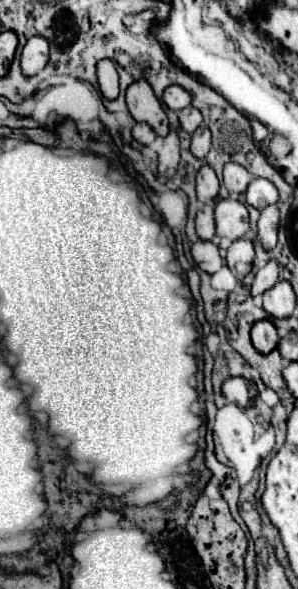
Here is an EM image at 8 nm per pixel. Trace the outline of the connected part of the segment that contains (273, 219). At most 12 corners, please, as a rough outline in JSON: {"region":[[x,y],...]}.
{"region":[[260,211],[258,239],[266,251],[276,247],[280,211]]}

